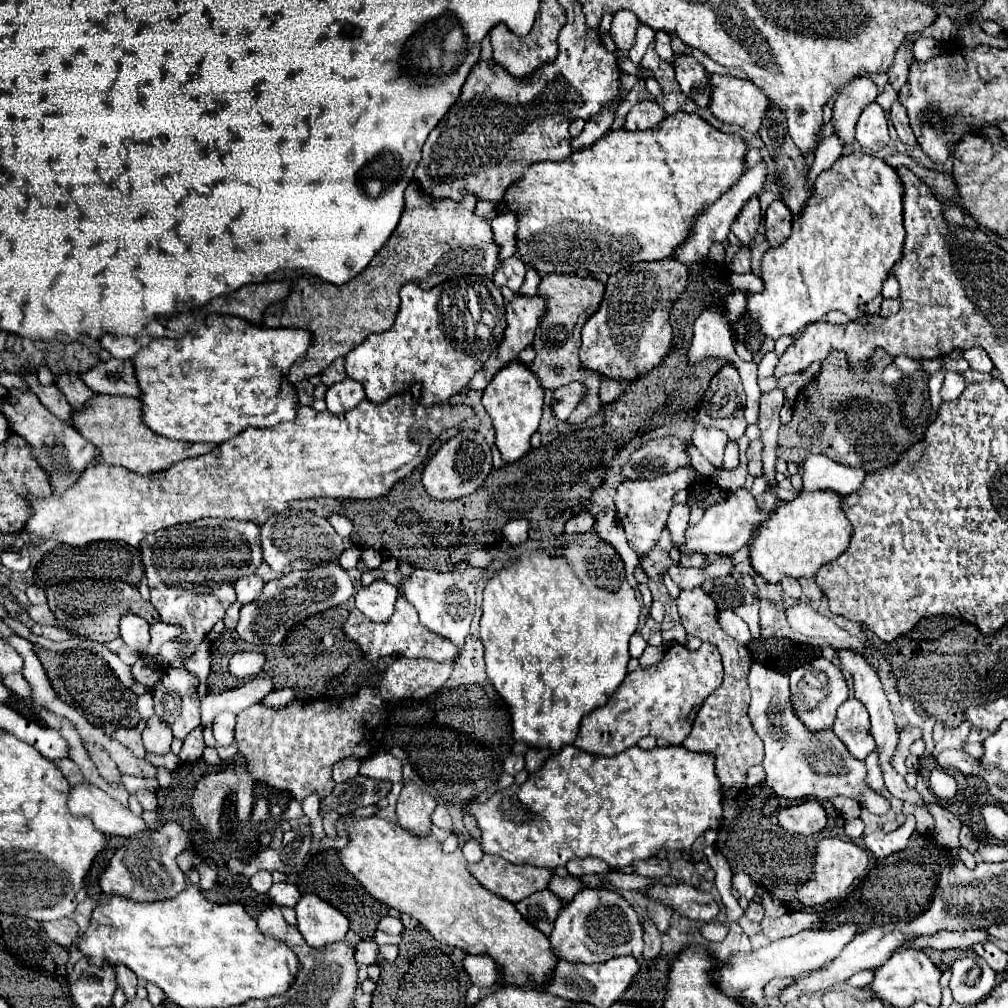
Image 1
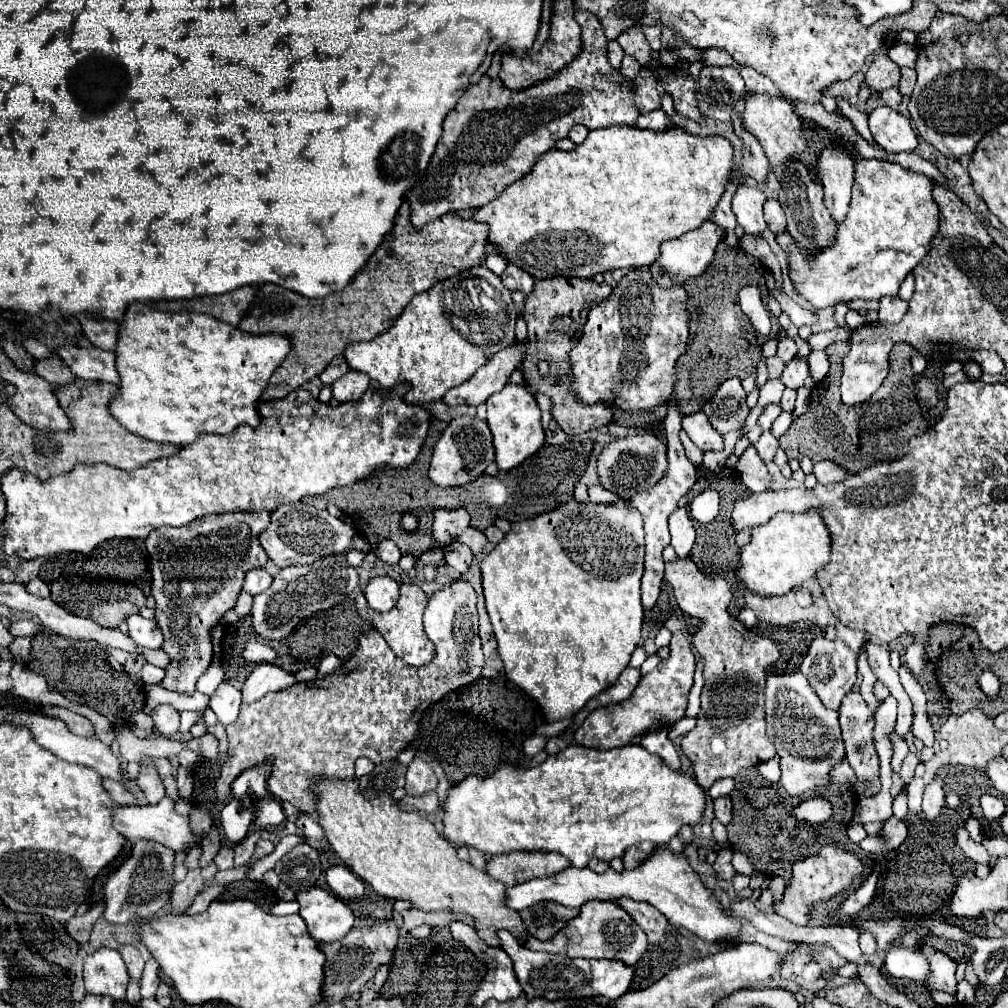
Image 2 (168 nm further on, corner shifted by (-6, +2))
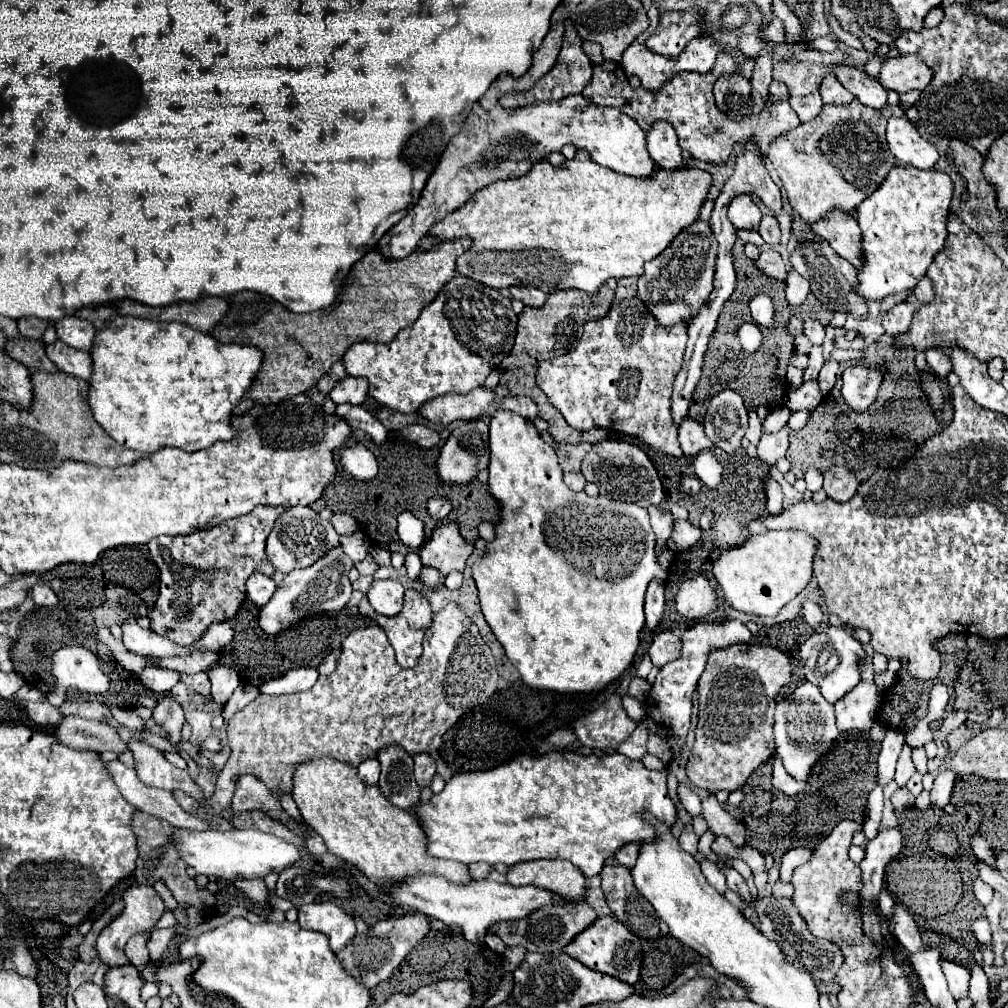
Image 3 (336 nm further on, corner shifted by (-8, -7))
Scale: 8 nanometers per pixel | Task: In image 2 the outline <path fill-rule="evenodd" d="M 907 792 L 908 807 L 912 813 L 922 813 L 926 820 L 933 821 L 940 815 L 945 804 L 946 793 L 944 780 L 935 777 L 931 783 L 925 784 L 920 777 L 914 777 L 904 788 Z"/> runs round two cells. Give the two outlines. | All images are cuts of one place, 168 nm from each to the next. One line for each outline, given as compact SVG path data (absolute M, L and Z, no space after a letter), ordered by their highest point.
M936 776L931 783L925 784L921 812L926 820L933 821L940 815L946 805L946 795L942 778Z
M914 777L909 784L905 784L904 788L907 792L908 807L912 813L922 813L921 803L923 800L923 794L925 791L925 782L920 777Z

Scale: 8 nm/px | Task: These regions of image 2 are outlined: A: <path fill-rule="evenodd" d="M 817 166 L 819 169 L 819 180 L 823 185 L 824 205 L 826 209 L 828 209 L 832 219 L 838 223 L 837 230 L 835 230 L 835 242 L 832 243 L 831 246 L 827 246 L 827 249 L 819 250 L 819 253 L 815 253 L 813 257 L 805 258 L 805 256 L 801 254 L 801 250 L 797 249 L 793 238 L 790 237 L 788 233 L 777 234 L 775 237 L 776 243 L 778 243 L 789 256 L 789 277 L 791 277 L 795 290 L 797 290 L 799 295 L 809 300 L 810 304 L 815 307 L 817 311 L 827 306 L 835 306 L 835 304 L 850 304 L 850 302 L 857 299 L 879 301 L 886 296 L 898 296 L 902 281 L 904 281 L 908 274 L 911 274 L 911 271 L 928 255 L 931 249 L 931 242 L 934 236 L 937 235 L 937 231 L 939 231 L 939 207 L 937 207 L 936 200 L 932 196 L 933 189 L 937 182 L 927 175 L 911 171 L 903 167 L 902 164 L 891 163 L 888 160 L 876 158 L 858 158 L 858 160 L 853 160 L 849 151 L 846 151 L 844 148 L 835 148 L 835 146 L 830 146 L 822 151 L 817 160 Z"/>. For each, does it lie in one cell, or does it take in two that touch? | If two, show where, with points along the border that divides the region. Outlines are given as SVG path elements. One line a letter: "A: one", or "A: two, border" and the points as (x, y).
A: two, border (855, 160), (850, 202), (844, 219), (838, 223)

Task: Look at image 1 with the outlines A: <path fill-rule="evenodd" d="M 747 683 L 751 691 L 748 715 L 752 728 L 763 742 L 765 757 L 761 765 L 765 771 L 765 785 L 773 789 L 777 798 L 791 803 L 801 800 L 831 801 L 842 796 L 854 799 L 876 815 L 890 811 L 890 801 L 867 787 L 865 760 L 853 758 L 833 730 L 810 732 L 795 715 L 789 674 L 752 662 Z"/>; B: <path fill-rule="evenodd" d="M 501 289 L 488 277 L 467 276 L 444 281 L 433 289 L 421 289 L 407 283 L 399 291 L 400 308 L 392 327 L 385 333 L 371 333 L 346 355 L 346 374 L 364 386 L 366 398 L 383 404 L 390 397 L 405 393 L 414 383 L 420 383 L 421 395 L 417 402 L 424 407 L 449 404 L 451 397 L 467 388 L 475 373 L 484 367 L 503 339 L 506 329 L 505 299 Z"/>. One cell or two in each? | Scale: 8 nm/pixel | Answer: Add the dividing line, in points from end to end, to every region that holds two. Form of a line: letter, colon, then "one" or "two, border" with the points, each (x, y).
A: one
B: one

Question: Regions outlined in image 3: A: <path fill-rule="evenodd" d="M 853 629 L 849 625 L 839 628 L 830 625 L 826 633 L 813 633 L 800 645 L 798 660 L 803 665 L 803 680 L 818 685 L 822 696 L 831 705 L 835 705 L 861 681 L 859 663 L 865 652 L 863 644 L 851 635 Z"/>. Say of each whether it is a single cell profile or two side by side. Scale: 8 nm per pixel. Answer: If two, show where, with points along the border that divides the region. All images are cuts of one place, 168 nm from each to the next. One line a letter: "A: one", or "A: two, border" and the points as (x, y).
A: one

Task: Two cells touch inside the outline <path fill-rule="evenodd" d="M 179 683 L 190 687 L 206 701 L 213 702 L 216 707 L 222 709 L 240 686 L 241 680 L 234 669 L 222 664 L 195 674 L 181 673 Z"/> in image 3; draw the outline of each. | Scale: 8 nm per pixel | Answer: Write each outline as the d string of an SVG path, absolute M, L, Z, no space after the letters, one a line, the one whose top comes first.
M223 664L217 668L207 669L207 673L211 683L212 702L222 709L240 686L241 680L234 669Z
M207 671L197 672L195 674L181 673L179 675L179 683L190 687L191 690L197 692L206 701L212 702L211 683Z

